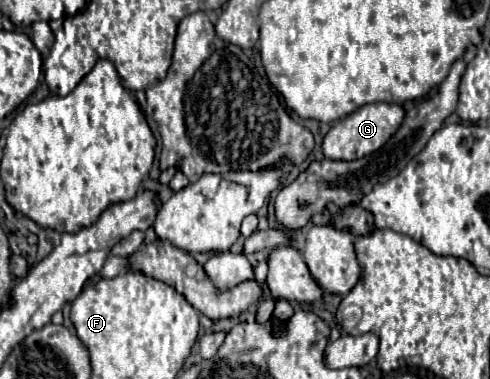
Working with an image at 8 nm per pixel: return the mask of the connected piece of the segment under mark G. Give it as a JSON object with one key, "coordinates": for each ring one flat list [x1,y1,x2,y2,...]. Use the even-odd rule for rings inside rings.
{"coordinates":[[372,103,356,109,350,113,346,119,340,119,326,135,322,141,322,153,326,159,336,159,336,161,352,161,360,159,364,155,370,155,378,151,400,127,404,119,404,109,400,105,390,105,390,103]]}

